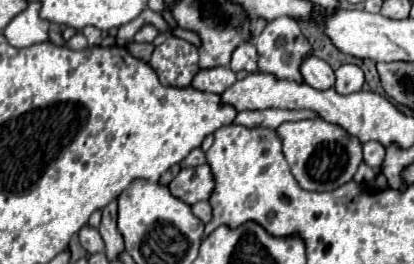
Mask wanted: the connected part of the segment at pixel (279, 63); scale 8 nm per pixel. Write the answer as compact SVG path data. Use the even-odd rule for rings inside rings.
M282 16L268 22L254 44L258 48L258 72L272 74L278 80L302 82L300 66L312 54L312 46L296 20Z

